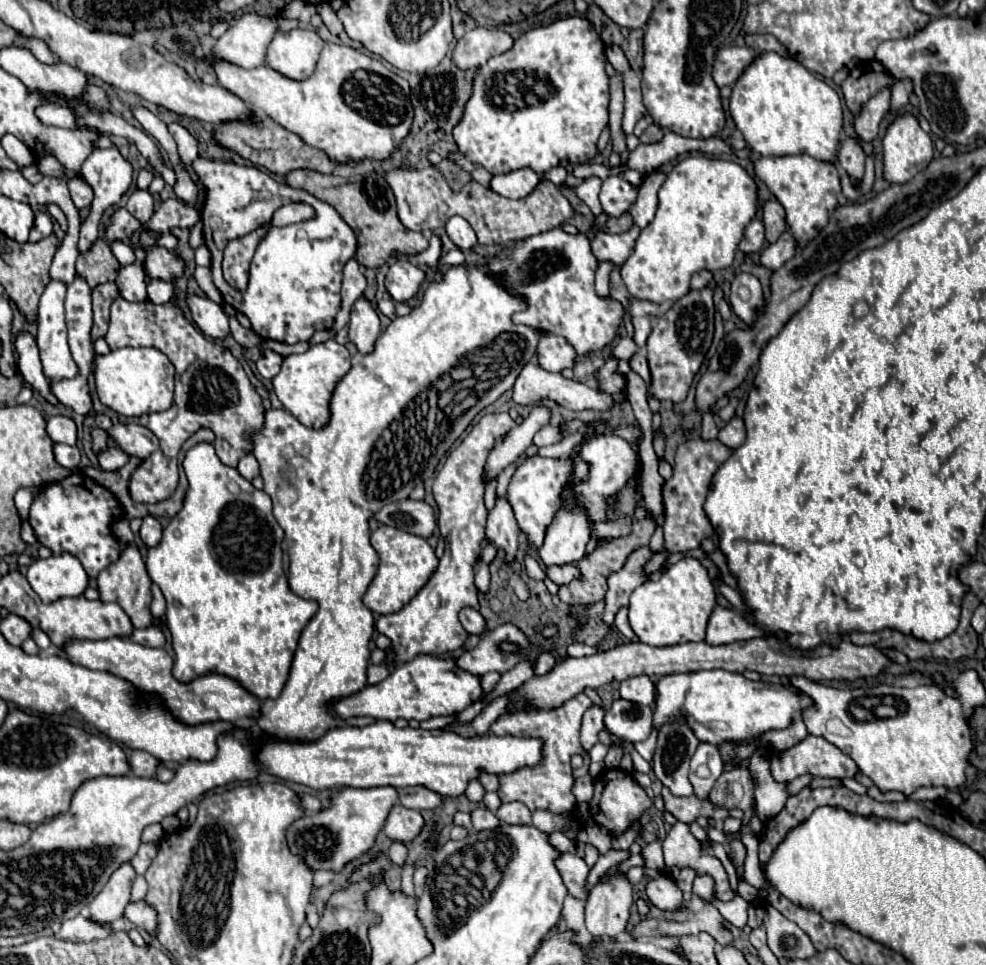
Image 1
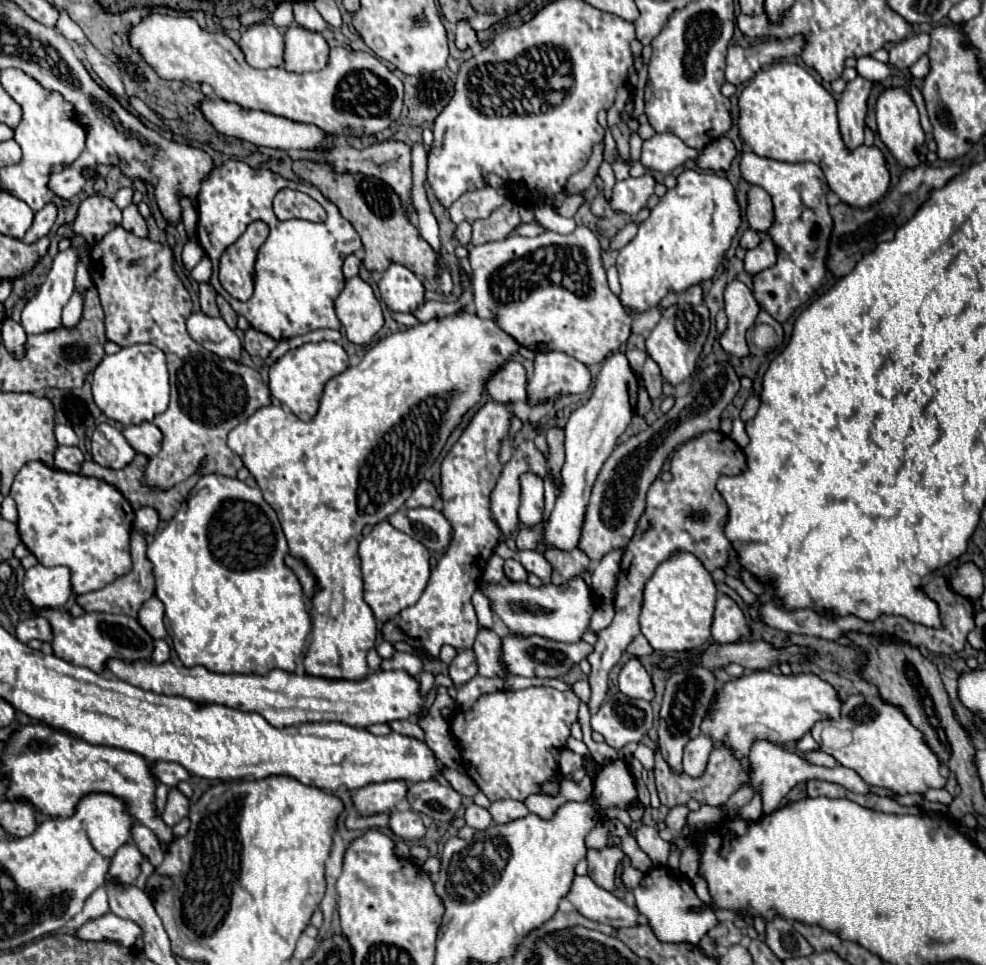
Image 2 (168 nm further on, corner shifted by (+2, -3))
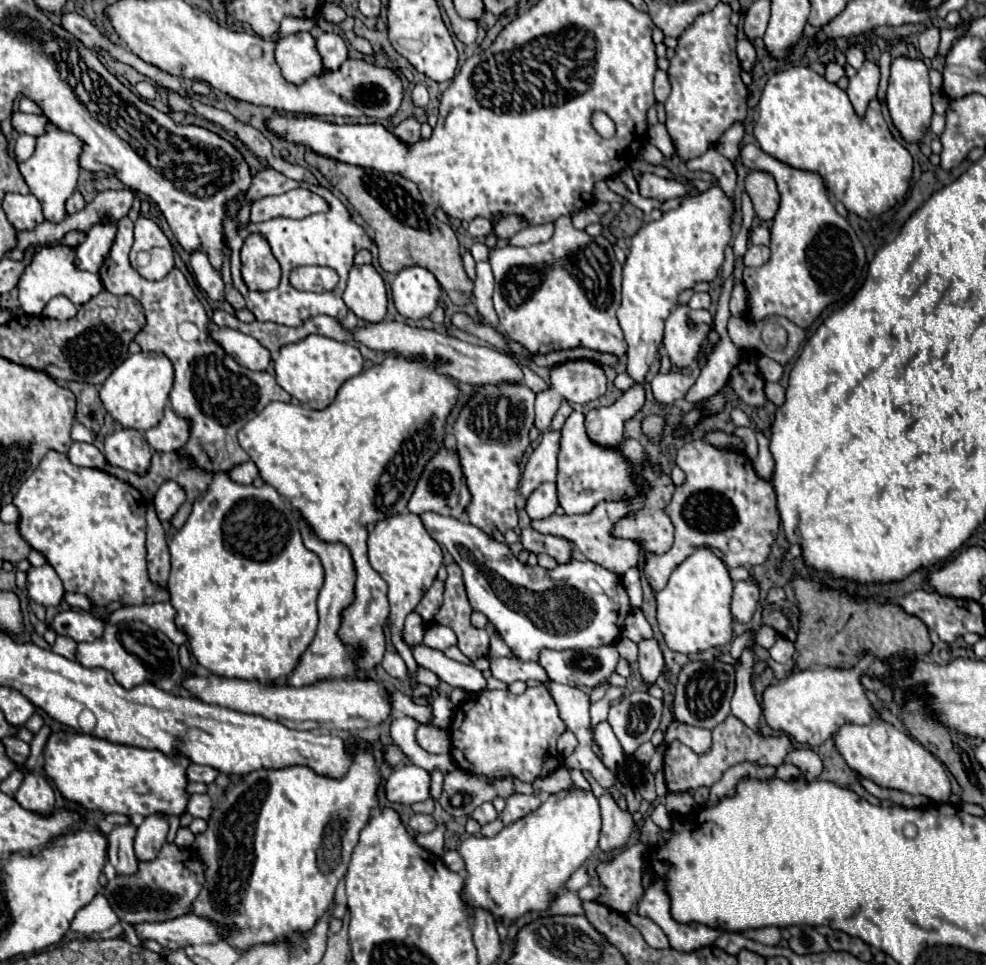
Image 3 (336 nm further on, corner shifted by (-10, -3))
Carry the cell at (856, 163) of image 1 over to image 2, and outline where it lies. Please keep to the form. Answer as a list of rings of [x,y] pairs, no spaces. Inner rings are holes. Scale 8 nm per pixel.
[[[856,77],[846,83],[846,89],[838,99],[838,121],[844,143],[848,149],[854,149],[864,143],[864,117],[872,83],[864,77]]]

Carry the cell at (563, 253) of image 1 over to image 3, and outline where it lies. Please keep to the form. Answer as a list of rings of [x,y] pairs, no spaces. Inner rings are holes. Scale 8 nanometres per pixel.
[[[564,215],[556,219],[556,231],[550,241],[530,247],[506,245],[490,249],[488,263],[496,277],[494,309],[500,319],[500,329],[528,347],[532,355],[572,347],[586,347],[598,353],[612,353],[616,357],[626,353],[626,341],[616,319],[616,309],[622,305],[622,267],[616,261],[612,243],[602,235],[590,237],[588,233],[574,229],[570,217]]]

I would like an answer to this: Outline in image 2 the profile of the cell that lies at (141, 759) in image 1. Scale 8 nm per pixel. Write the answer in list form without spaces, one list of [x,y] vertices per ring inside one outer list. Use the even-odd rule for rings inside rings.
[[[158,761],[152,765],[152,773],[154,777],[164,783],[164,785],[170,785],[174,787],[176,783],[180,781],[188,781],[190,779],[190,773],[180,765],[180,763],[166,763],[166,761]]]

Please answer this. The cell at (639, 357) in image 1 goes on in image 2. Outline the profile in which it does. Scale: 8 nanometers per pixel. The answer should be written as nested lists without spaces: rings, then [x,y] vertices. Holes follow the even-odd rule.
[[[646,357],[646,363],[642,367],[642,379],[644,379],[644,385],[650,393],[650,397],[658,399],[662,395],[662,373],[660,373],[660,367],[656,365],[656,361],[652,361],[652,357]]]

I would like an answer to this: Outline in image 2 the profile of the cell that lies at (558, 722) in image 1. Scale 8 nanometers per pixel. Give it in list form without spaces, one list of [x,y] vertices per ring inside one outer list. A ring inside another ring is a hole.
[[[528,687],[522,691],[484,693],[476,699],[472,709],[458,711],[450,717],[450,731],[460,745],[460,759],[466,773],[490,799],[518,799],[524,801],[530,793],[540,793],[540,785],[558,775],[558,757],[566,747],[570,727],[578,717],[580,699],[572,691],[558,691],[552,687]]]

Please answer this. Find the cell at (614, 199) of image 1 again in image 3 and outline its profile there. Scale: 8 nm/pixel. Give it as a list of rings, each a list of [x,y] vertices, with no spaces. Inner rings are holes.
[[[644,173],[642,179],[638,181],[638,189],[642,197],[650,197],[658,201],[682,197],[688,191],[688,187],[682,185],[680,181],[672,177],[658,177],[656,173]]]

